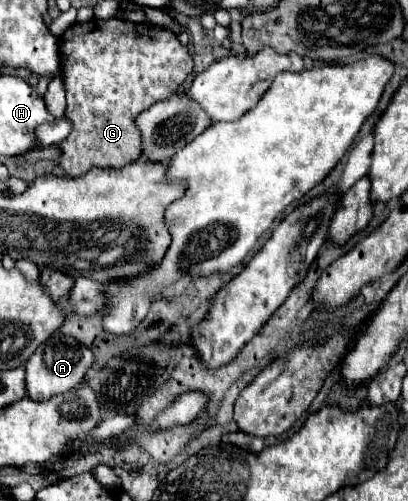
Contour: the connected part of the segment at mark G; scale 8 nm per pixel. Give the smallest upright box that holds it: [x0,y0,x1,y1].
[60,19,192,177]

